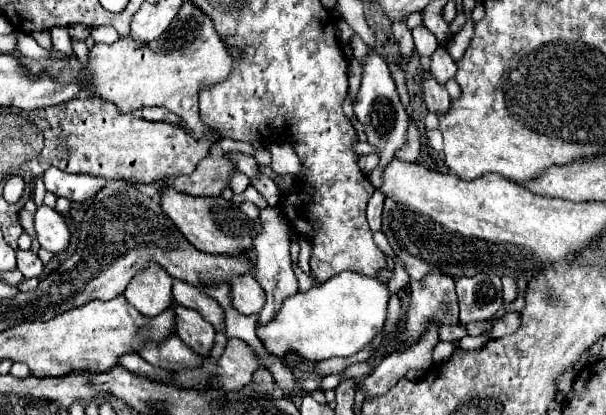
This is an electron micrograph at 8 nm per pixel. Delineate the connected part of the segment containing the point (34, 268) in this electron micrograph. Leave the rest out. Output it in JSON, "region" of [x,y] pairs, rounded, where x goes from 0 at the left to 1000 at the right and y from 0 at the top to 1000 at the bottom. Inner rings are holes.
{"region":[[[28,602],[28,646],[41,670],[64,670],[71,655],[71,636],[64,617],[48,602]]]}

